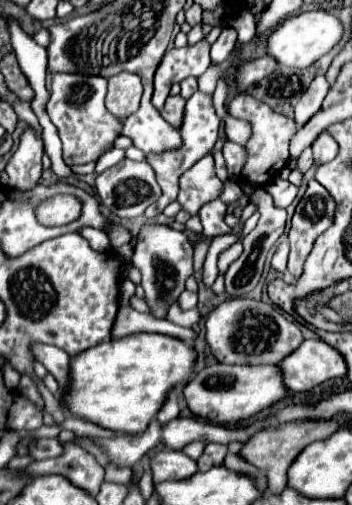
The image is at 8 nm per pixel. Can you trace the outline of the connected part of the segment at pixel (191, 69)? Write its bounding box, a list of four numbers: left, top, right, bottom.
[153,38,209,110]

